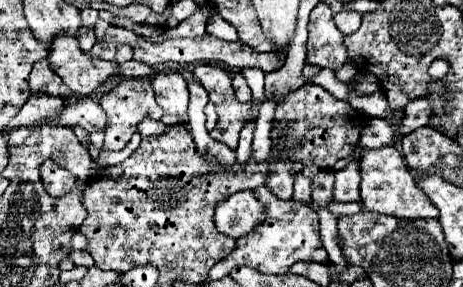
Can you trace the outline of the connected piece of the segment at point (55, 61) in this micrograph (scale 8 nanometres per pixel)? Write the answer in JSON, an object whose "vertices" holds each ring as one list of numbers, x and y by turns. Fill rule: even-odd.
{"vertices":[[63,34,57,38,47,60,69,86,69,90,79,96,91,96,107,80,119,82,119,64,91,58,89,52,79,48,79,42,73,36]]}

